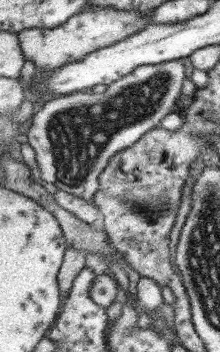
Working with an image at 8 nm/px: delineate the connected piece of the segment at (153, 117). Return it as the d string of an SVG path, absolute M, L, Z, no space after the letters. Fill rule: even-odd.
M183 60L143 65L121 81L108 85L102 94L77 92L46 102L26 129L28 143L36 150L43 180L95 205L96 192L100 190L100 176L112 158L139 142L149 131L159 127L165 117L172 114L173 105L181 96L185 78L187 79L187 72Z

